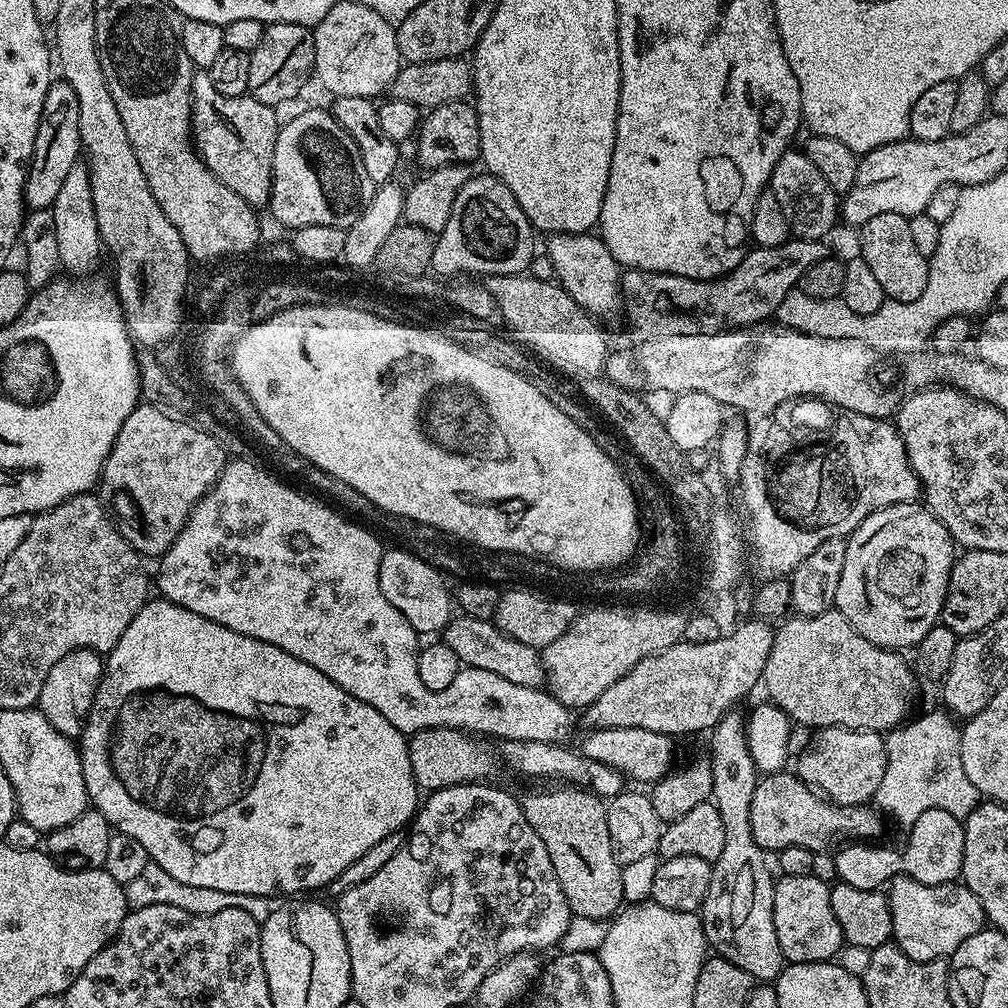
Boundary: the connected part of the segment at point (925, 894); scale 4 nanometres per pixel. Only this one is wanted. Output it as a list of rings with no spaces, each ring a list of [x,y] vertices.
[[[908,875],[893,877],[886,895],[892,914],[892,940],[915,960],[951,958],[966,938],[986,928],[982,902],[963,882],[923,885]]]

